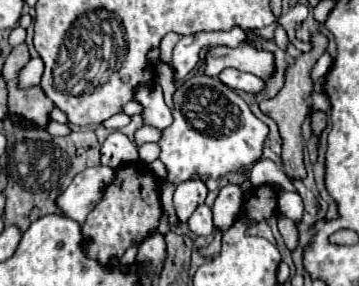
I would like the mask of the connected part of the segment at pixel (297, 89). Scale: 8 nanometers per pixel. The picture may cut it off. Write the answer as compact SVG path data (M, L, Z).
M320 32L312 34L310 38L312 42L312 50L302 52L288 68L284 74L284 86L278 90L278 94L270 100L262 100L260 102L260 110L264 114L268 114L272 120L276 120L278 128L280 128L280 136L282 136L282 164L284 164L284 172L290 178L306 178L306 168L302 162L302 132L300 126L308 114L308 98L312 94L312 78L310 78L310 68L314 66L314 62L324 54L326 46L328 46L328 38Z

